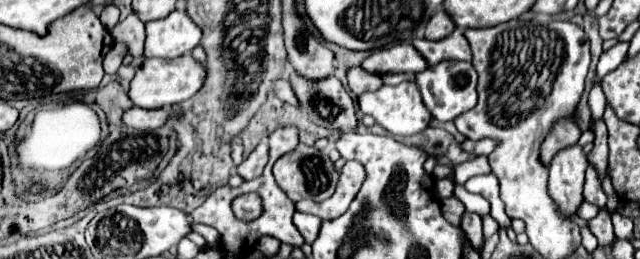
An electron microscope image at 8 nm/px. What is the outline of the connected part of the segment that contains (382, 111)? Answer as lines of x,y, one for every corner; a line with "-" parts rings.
403,81
399,85
383,85
381,89
373,93
361,93
359,107
365,115
375,117
375,121
385,127
391,135
415,135
421,133
425,127
429,127
431,113
423,105
421,93
417,89
415,81

